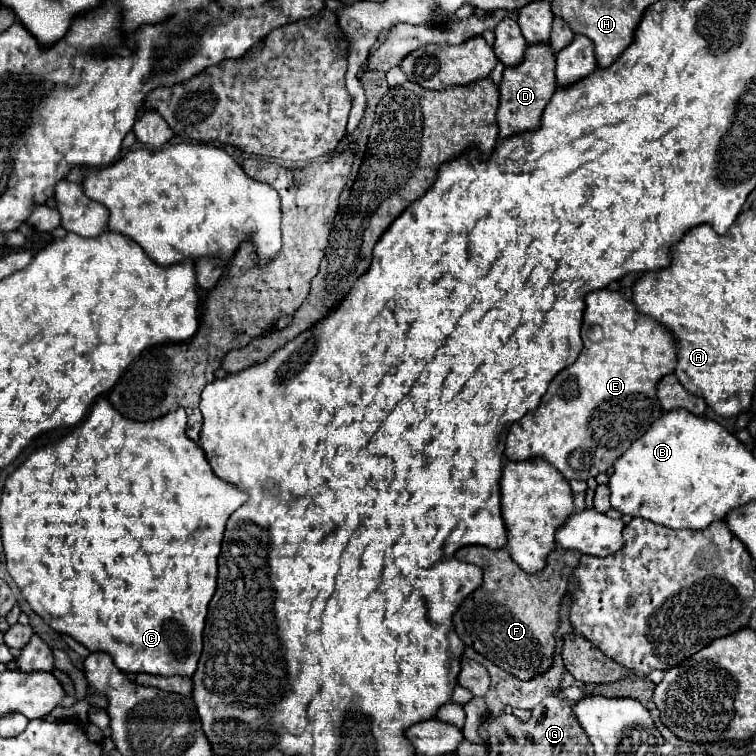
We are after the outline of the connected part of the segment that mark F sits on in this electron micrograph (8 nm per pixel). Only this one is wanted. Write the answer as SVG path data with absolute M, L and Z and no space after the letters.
M556 546L548 556L546 566L528 574L510 558L508 548L460 548L456 552L458 560L476 564L484 570L482 586L464 598L452 618L460 640L520 680L530 680L546 672L554 654L552 634L558 628L558 608L566 594L570 572L578 566L580 556L578 550L568 552L566 548Z

